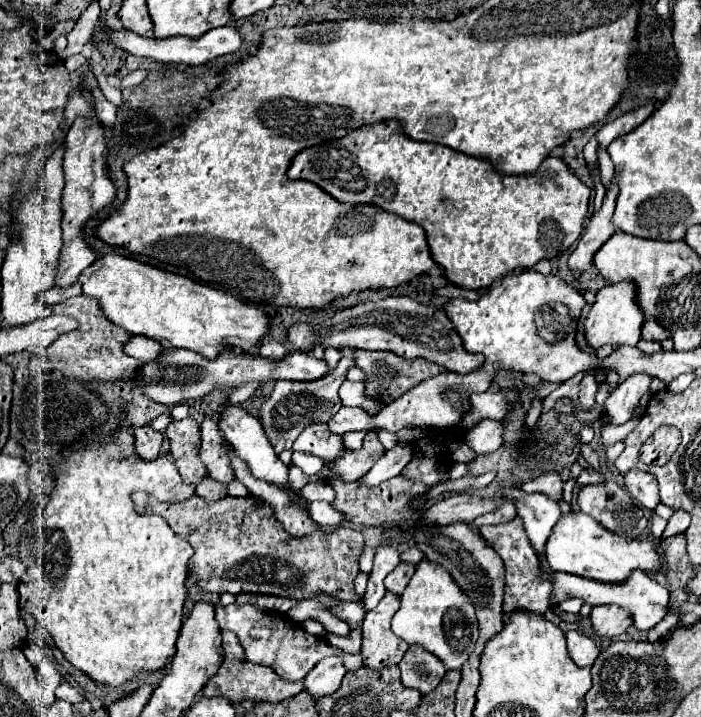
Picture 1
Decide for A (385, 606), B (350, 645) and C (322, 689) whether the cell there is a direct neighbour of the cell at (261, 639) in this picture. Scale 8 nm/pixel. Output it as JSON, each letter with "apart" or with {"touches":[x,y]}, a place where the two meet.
{"A":{"touches":[362,659]},"B":{"touches":[338,648]},"C":{"touches":[325,657]}}

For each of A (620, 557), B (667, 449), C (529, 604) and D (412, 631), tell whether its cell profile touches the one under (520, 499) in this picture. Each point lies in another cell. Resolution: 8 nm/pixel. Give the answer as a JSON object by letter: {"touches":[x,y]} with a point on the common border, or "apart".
{"A":{"touches":[551,532]},"B":"apart","C":{"touches":[527,535]},"D":"apart"}

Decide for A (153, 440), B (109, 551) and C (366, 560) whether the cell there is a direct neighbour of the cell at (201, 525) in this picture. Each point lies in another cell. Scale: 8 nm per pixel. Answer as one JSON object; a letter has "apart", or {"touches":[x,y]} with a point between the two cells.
{"A":"apart","B":{"touches":[154,498]},"C":{"touches":[358,558]}}

